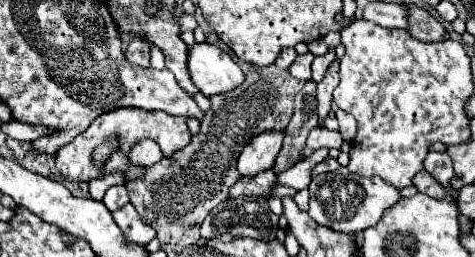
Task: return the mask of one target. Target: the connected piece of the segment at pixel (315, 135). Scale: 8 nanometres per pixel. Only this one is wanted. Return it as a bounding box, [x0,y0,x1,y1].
[301,127,343,159]

